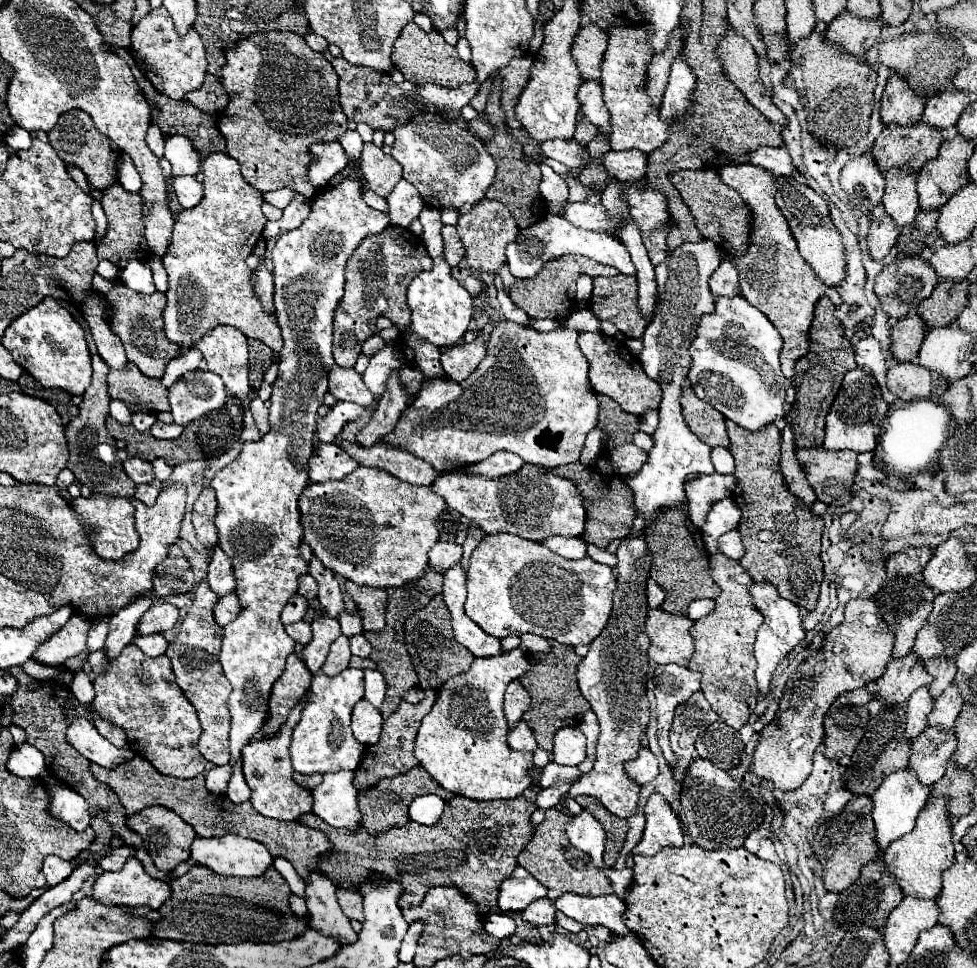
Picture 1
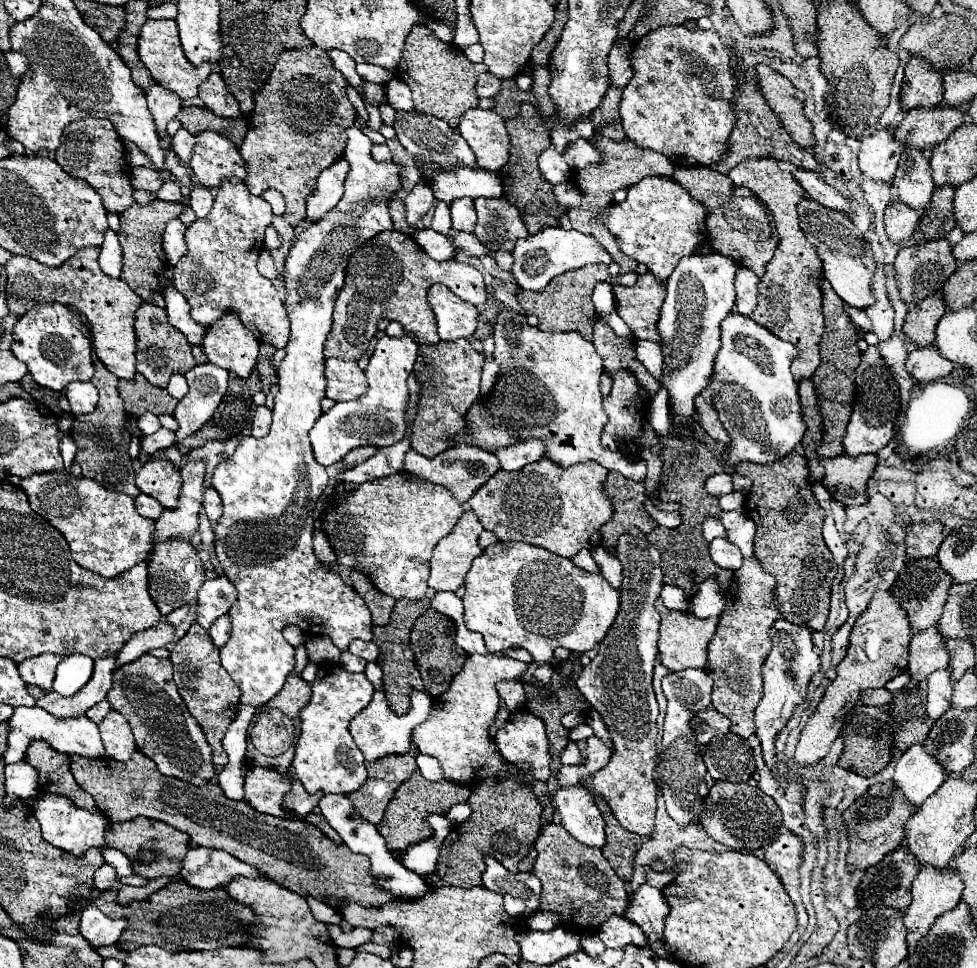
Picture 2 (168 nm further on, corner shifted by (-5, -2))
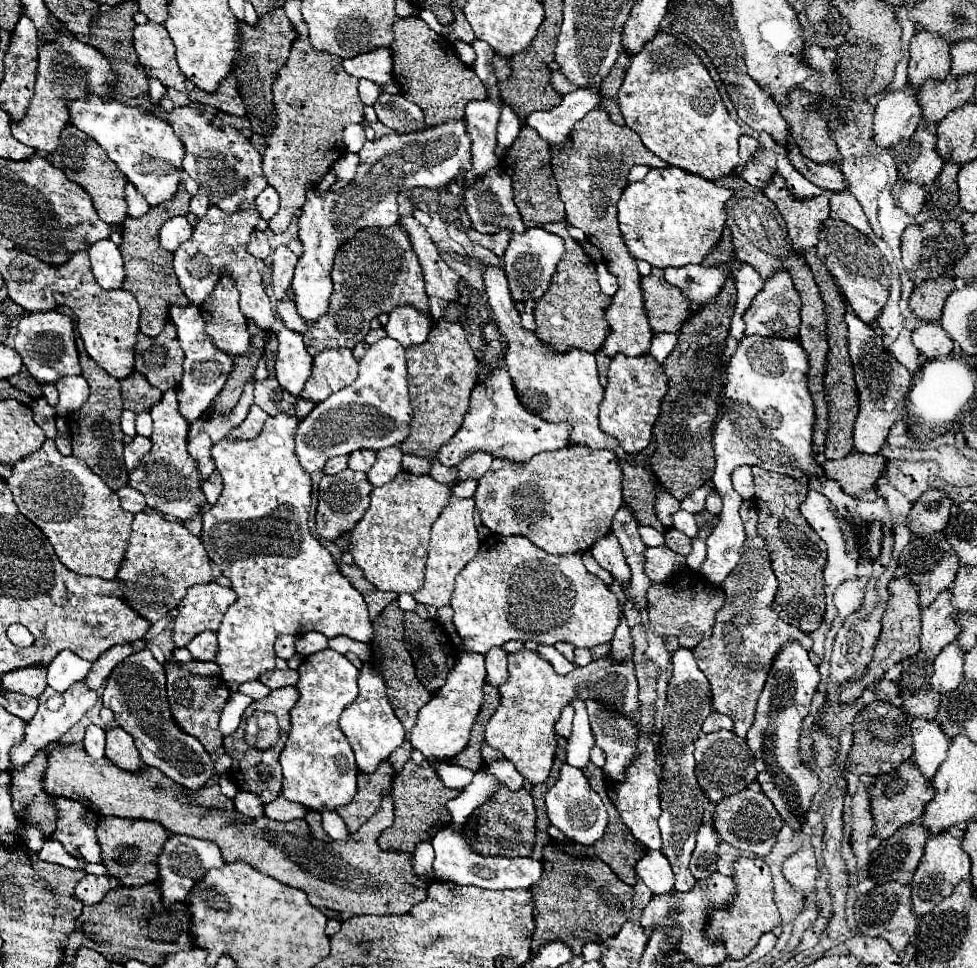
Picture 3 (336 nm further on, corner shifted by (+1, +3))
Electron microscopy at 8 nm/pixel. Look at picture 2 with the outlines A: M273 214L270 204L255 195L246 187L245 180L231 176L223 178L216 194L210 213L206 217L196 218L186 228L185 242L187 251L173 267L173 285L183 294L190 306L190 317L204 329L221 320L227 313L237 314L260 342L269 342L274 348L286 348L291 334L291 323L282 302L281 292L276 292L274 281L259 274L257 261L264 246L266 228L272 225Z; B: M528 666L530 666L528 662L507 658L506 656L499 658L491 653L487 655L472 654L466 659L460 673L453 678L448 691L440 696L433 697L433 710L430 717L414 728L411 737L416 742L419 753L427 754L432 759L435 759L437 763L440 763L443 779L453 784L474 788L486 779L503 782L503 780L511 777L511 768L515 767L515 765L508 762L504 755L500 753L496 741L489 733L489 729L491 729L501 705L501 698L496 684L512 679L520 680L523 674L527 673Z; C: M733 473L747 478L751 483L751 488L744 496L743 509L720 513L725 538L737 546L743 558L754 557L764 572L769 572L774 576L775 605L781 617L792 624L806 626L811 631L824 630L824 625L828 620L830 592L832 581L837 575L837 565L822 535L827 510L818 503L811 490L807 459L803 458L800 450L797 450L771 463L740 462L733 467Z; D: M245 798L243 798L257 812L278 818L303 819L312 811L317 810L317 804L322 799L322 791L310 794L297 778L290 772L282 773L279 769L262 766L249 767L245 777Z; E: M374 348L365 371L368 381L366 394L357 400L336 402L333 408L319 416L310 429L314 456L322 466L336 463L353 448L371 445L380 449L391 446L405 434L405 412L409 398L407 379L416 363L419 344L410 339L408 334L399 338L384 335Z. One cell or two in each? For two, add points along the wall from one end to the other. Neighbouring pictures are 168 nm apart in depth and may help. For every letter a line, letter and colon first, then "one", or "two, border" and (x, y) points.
A: one
B: one
C: two, border (743, 509), (752, 520), (756, 529), (752, 540), (753, 556)
D: two, border (294, 778), (290, 791), (282, 804), (300, 817)
E: one

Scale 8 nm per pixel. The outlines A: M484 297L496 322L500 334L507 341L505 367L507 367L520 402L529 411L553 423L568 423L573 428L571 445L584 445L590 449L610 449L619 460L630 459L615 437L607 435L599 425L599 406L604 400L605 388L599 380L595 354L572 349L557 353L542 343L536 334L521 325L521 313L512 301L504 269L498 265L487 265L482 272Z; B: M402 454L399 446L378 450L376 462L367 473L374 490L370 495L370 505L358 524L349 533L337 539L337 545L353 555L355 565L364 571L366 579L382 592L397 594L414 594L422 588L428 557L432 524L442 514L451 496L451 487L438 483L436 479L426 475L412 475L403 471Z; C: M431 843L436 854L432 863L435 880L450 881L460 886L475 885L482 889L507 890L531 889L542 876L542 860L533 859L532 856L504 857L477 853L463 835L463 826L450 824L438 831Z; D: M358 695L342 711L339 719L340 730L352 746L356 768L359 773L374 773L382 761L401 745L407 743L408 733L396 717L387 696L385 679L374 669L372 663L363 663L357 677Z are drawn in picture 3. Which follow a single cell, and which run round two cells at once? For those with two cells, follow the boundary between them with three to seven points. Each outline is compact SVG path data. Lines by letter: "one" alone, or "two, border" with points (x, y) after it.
A: one
B: two, border (402, 471), (389, 481), (374, 487)
C: one
D: one

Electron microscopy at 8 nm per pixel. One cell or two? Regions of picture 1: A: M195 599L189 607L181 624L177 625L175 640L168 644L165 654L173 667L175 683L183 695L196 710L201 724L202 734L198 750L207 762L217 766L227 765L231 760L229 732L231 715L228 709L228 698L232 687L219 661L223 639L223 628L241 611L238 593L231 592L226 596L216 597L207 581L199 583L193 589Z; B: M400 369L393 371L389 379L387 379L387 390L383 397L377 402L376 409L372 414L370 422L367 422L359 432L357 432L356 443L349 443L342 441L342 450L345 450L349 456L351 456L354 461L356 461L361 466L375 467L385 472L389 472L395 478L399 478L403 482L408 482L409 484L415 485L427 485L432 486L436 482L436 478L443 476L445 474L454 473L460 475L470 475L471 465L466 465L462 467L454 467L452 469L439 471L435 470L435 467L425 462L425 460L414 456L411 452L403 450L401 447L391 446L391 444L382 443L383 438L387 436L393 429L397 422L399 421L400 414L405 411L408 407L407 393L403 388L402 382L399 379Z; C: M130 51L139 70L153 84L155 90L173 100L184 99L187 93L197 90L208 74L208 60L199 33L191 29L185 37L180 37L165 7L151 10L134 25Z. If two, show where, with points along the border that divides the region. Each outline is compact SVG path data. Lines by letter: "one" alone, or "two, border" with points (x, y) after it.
A: two, border (219, 597), (214, 604), (212, 618), (222, 628)
B: two, border (381, 443), (375, 443), (368, 447), (355, 444)
C: one

